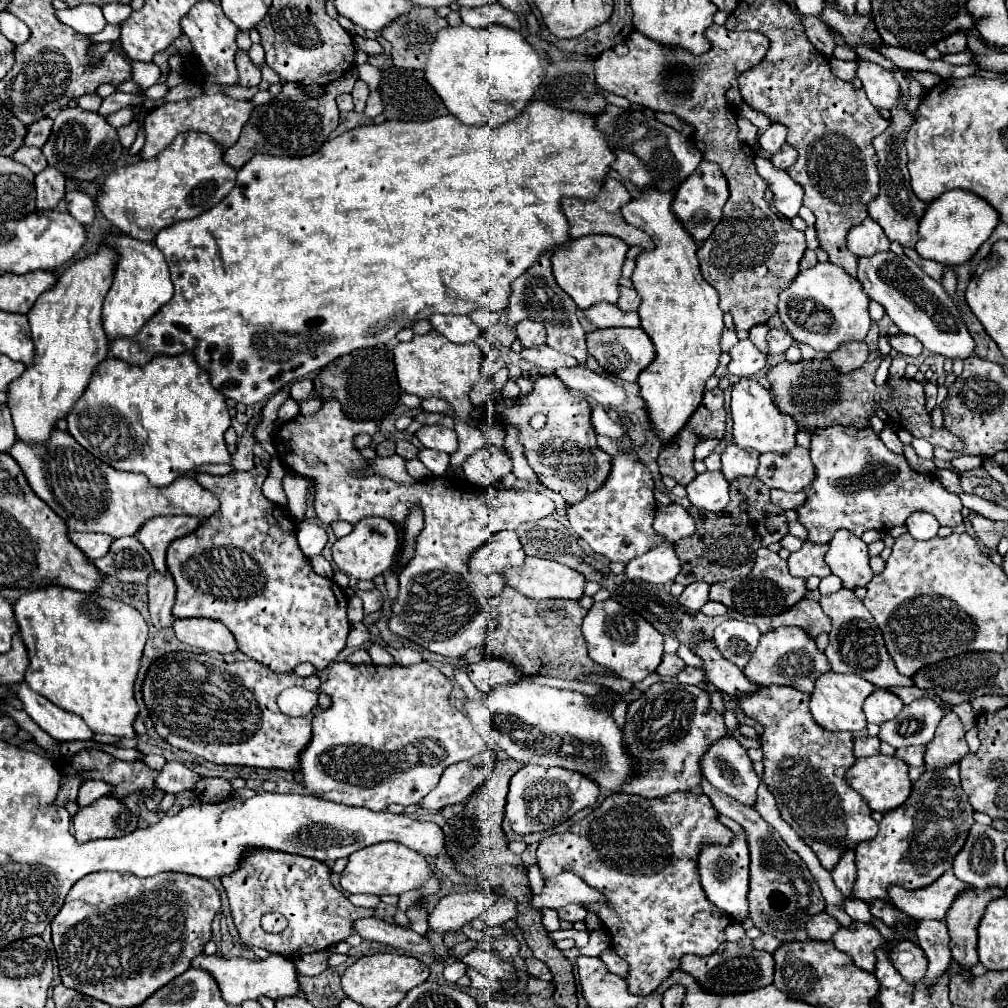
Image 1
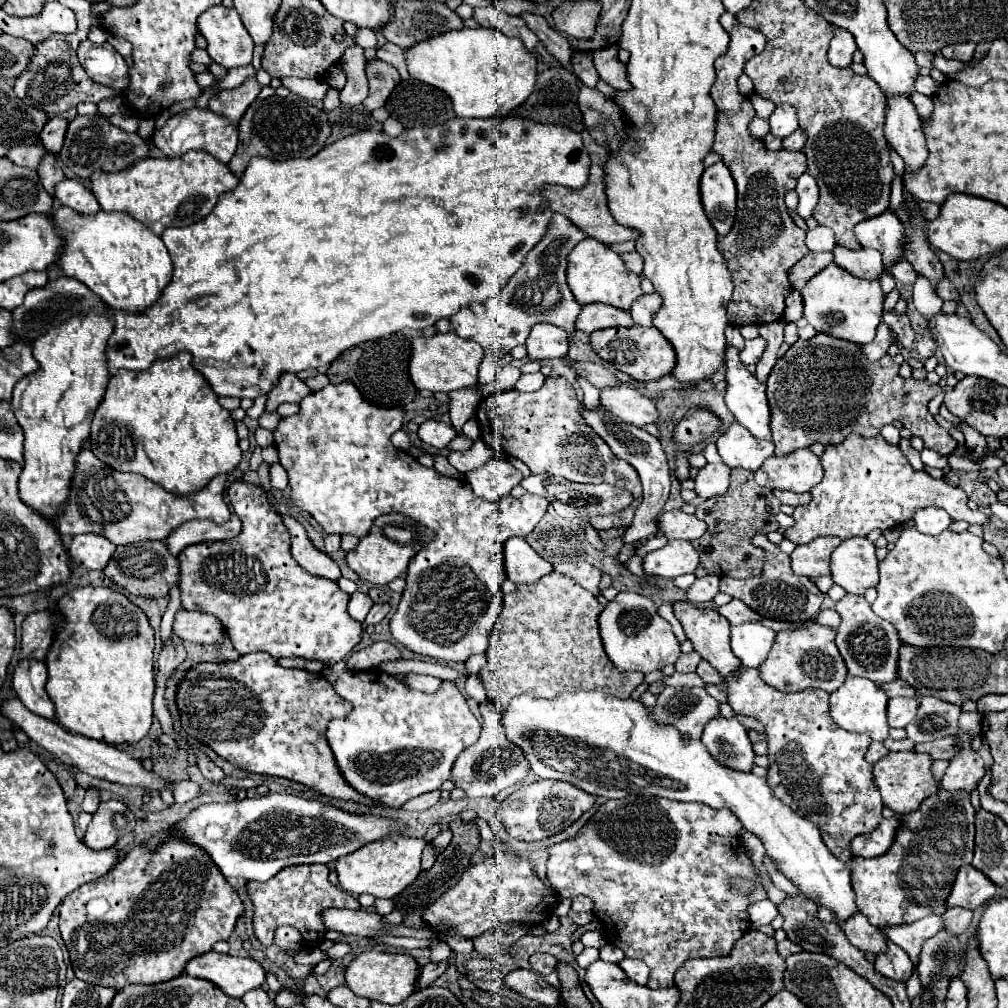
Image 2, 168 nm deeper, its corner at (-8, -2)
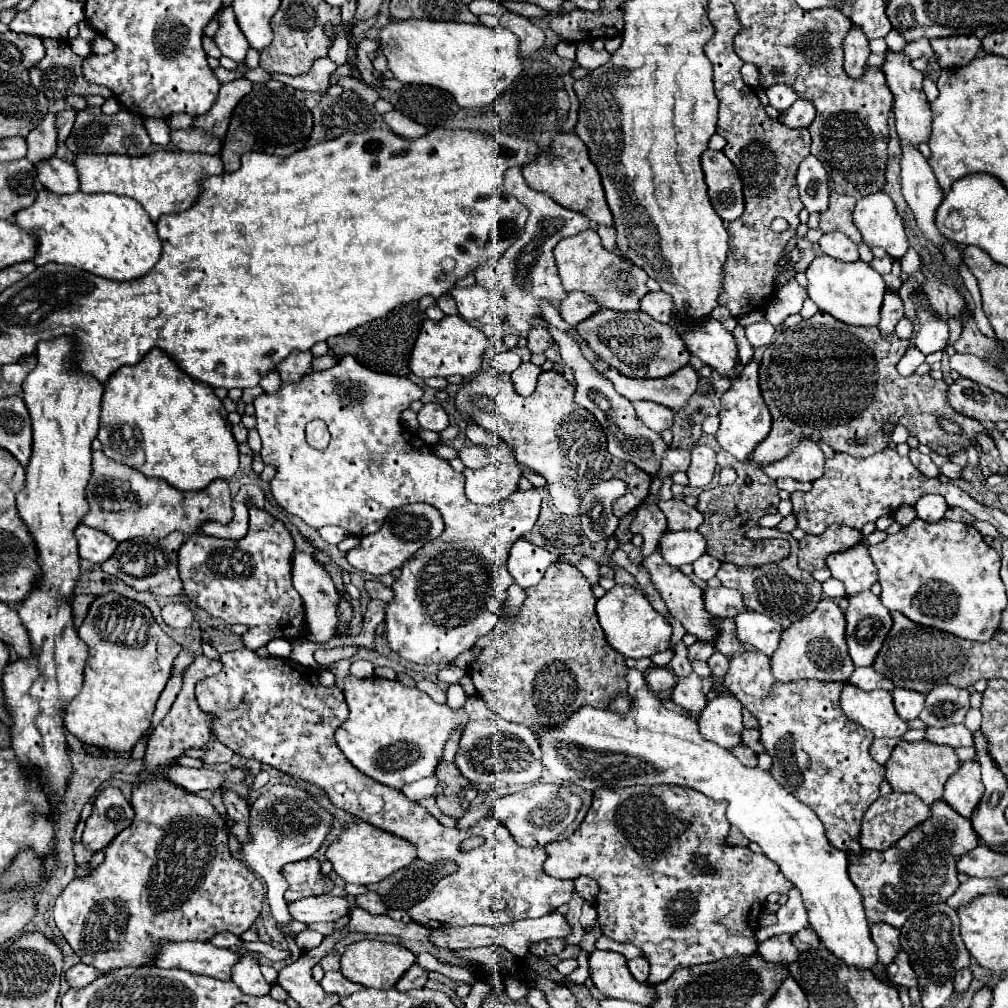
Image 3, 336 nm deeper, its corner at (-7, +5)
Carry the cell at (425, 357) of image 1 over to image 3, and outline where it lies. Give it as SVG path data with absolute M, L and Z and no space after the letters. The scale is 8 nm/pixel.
M445 316L439 322L433 322L427 318L423 322L417 342L413 346L409 368L415 376L421 376L421 378L429 378L429 376L447 378L453 374L469 376L469 374L479 372L479 368L483 364L483 354L489 346L491 346L491 342L487 340L487 336L479 328L465 322L461 316Z

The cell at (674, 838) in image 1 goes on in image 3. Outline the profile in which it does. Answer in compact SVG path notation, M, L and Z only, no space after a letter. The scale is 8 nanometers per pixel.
M659 784L659 786L629 786L629 788L605 788L605 790L595 790L593 792L593 804L581 822L579 830L563 840L563 842L553 842L545 846L547 850L547 860L543 862L543 870L549 876L561 878L561 880L575 880L577 876L589 876L595 878L599 884L599 894L595 898L595 908L599 916L599 926L603 936L615 940L615 942L629 942L641 948L643 956L647 958L651 966L649 982L657 984L667 980L677 968L689 968L695 964L707 964L707 962L717 962L721 958L737 958L737 956L749 956L751 952L757 950L755 944L755 928L757 928L757 918L759 912L763 912L763 904L771 892L781 892L787 894L793 884L783 878L779 866L771 862L765 854L755 854L749 848L739 848L739 846L725 846L725 836L731 828L725 816L727 802L717 802L707 798L705 794L699 794L697 790L689 790L685 786L673 786L673 784Z

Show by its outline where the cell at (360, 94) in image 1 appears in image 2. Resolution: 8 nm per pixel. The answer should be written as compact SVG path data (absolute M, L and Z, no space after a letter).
M378 59L378 61L370 61L370 65L366 65L366 77L368 77L368 83L370 83L370 93L368 93L368 97L364 99L362 105L368 111L384 107L390 91L400 81L398 71L392 65Z

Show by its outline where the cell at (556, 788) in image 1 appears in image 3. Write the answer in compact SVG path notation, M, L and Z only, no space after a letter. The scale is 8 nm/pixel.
M535 784L523 792L503 796L495 802L495 816L507 826L513 838L523 846L547 846L555 842L575 820L581 808L581 798L557 784Z

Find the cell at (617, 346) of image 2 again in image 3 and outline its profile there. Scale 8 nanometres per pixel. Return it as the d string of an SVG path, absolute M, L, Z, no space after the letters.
M601 308L579 322L577 332L603 362L629 378L669 376L691 360L691 354L679 332L671 324L655 322L643 312L615 312Z

